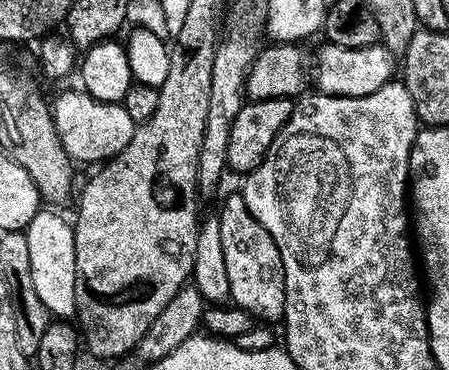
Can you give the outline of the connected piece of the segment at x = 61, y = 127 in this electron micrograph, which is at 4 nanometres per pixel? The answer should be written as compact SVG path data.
M81 89L63 92L55 103L52 102L51 112L53 124L64 149L77 163L81 161L103 163L112 160L114 155L127 147L136 129L134 120L122 105L95 100L89 93Z

